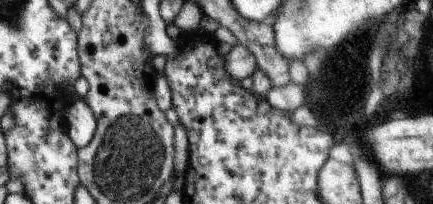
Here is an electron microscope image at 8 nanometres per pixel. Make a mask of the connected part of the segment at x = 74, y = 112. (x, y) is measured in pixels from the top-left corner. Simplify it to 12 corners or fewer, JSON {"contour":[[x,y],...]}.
{"contour":[[84,98],[66,108],[64,128],[78,149],[90,144],[97,121]]}

